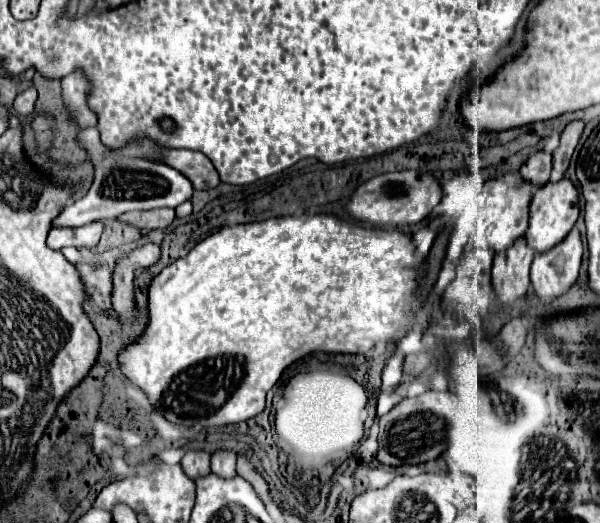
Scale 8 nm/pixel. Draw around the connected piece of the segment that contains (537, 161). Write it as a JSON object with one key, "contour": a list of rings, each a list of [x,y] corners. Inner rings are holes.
{"contour":[[[540,150],[522,164],[520,174],[534,186],[542,186],[550,180],[550,170],[552,170],[552,154]]]}

